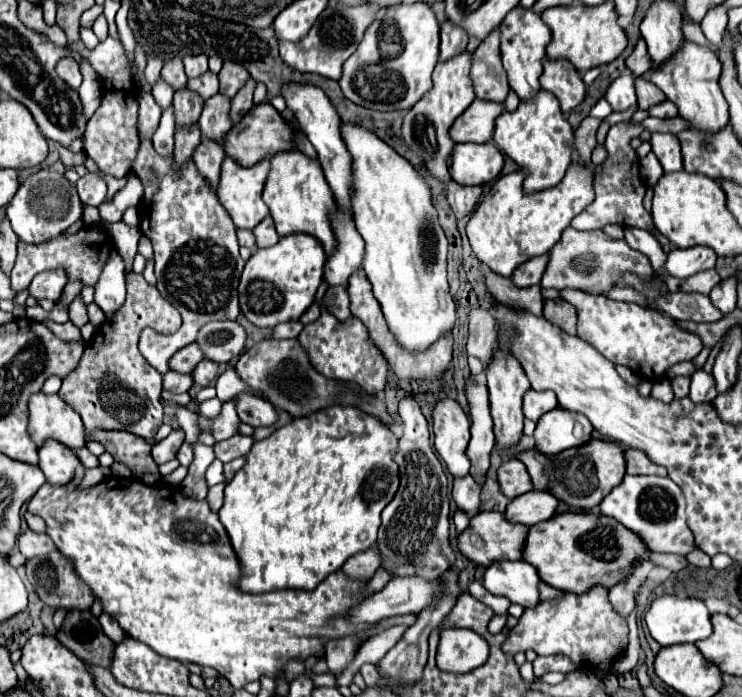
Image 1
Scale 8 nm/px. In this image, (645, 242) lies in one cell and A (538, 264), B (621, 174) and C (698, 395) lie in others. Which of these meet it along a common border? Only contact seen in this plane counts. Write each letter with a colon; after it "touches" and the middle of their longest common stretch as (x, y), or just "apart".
A: apart
B: touches (639, 228)
C: apart

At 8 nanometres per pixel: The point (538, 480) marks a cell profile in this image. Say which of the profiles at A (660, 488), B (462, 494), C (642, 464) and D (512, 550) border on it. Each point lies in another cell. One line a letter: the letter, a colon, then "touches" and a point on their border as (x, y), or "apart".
A: touches (612, 489)
B: apart
C: touches (625, 461)
D: apart

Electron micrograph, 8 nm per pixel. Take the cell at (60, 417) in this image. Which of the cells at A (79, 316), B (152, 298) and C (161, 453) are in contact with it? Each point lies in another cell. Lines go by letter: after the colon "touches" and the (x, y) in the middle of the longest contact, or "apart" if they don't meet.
A: apart
B: touches (76, 412)
C: apart

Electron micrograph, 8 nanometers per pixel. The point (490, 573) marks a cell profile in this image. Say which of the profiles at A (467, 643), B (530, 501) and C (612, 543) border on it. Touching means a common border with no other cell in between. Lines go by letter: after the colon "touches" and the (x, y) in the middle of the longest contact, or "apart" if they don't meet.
A: apart
B: apart
C: touches (534, 568)

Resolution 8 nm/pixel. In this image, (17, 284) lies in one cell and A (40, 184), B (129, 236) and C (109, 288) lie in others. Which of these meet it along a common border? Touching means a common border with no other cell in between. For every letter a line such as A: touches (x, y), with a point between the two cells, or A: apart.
A: touches (42, 241)
B: touches (108, 234)
C: touches (103, 268)

